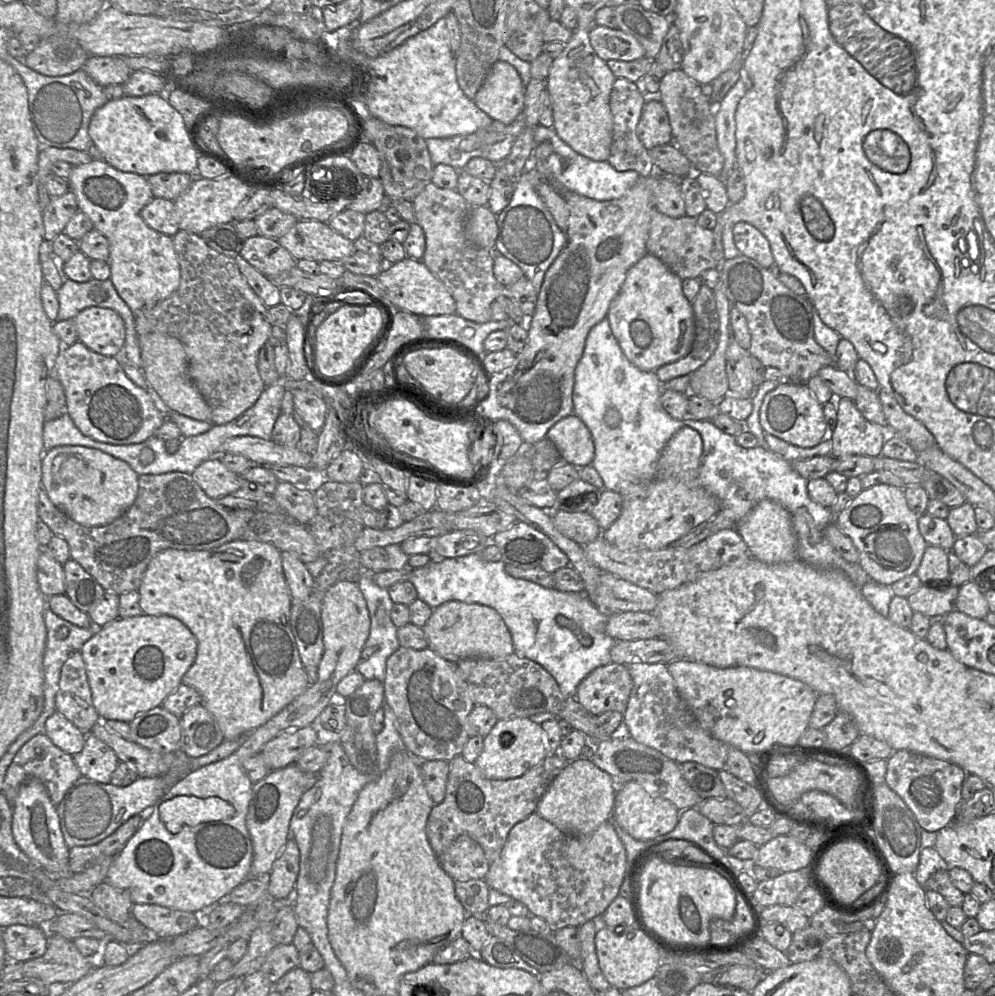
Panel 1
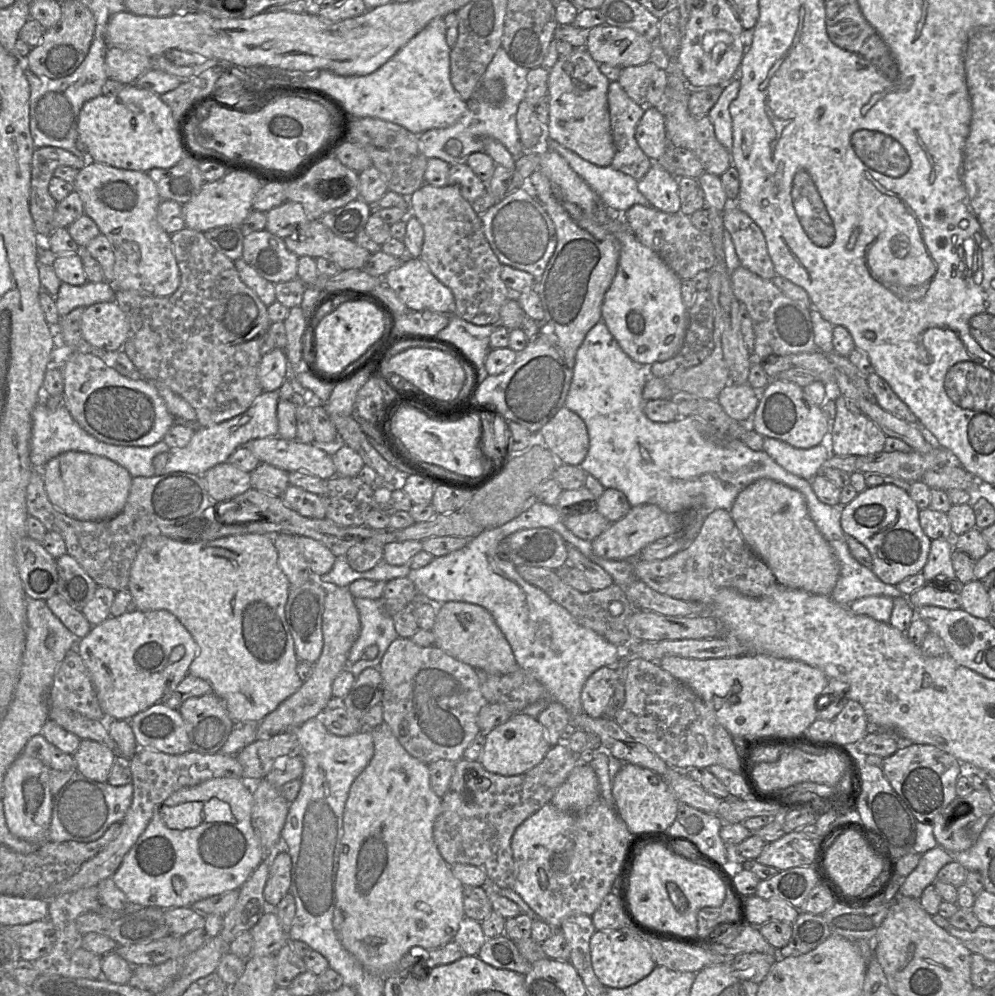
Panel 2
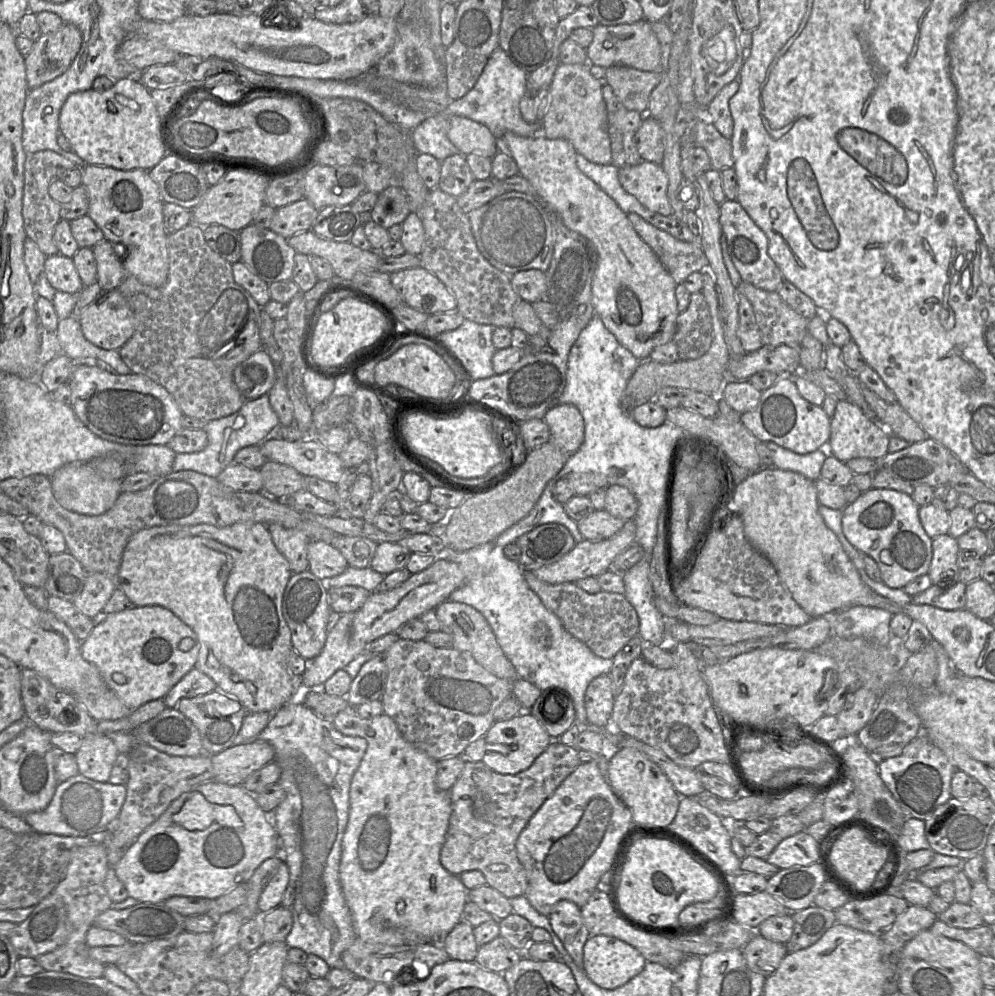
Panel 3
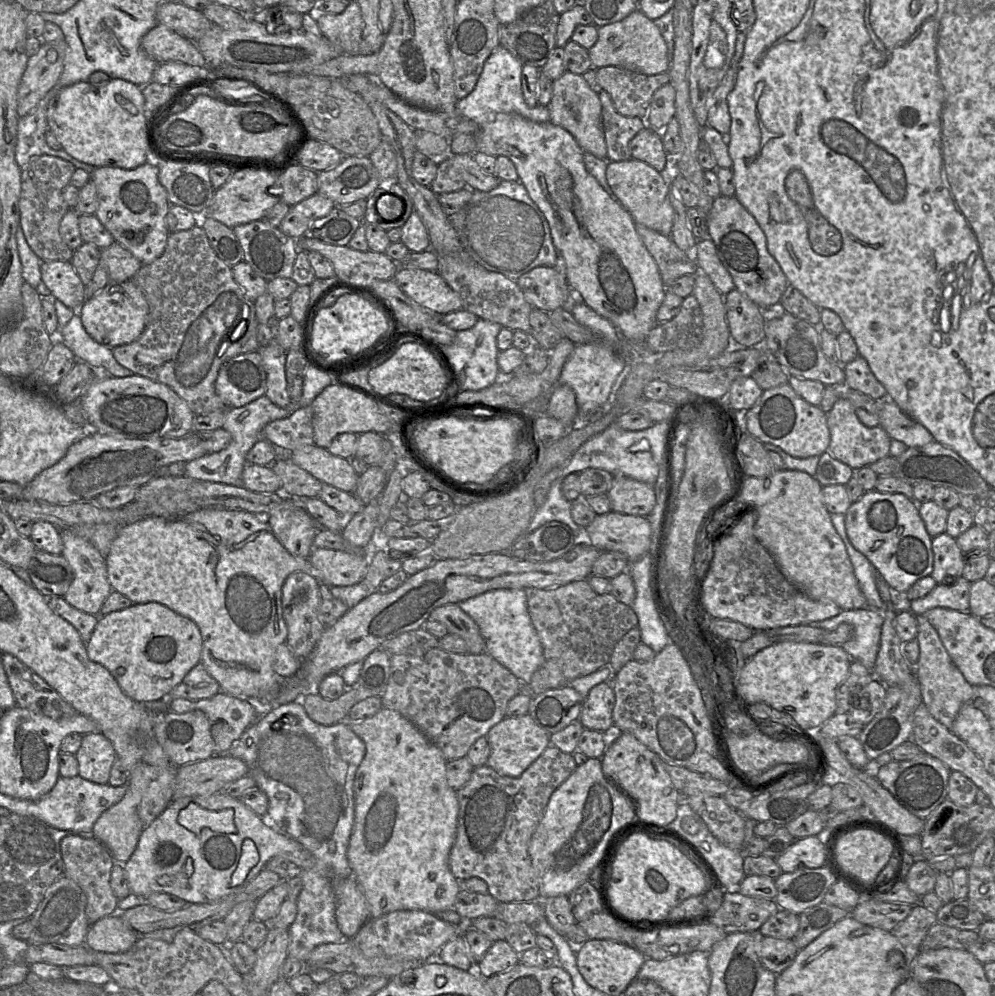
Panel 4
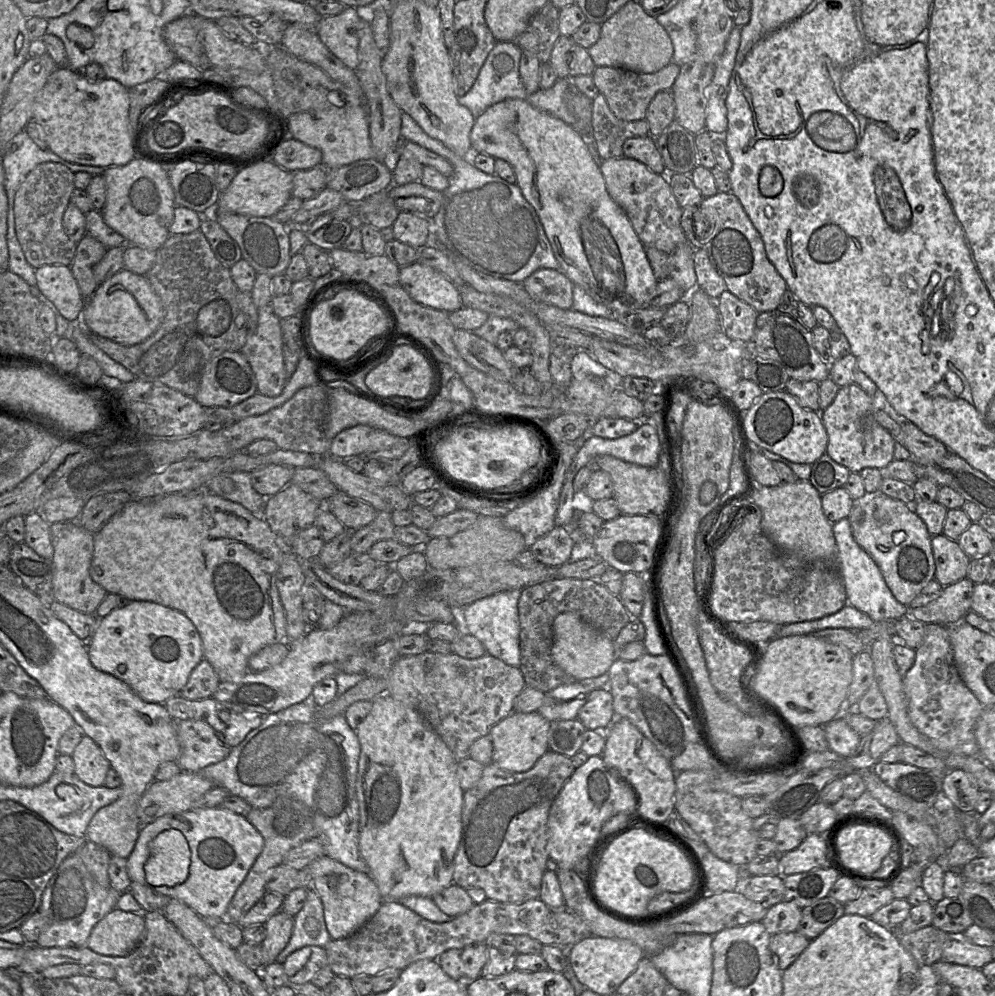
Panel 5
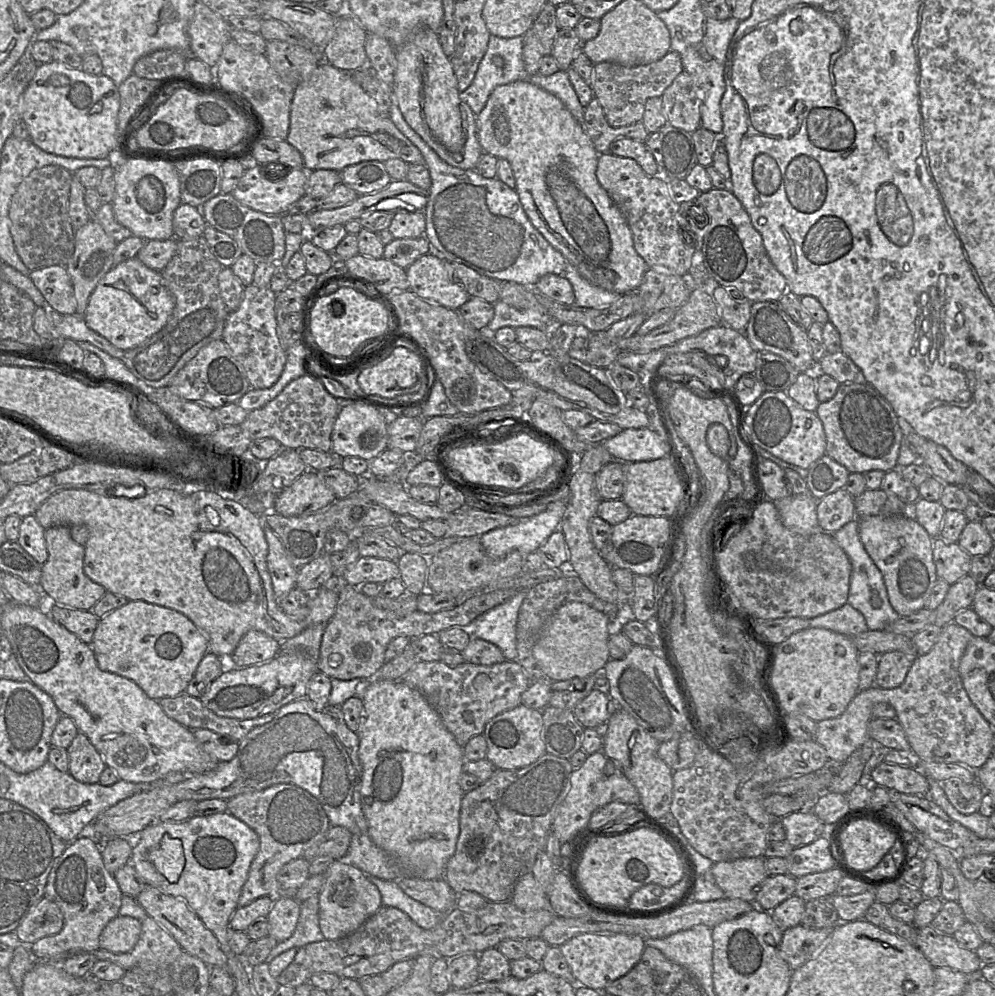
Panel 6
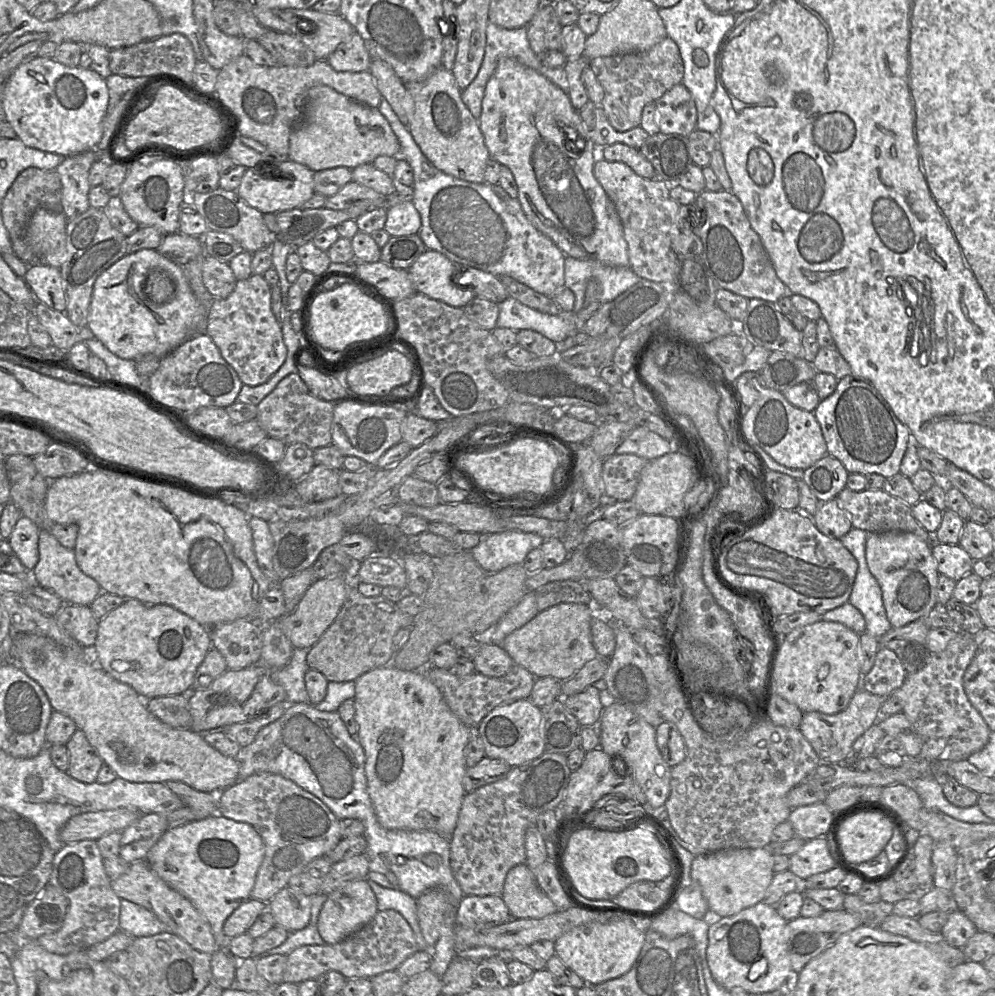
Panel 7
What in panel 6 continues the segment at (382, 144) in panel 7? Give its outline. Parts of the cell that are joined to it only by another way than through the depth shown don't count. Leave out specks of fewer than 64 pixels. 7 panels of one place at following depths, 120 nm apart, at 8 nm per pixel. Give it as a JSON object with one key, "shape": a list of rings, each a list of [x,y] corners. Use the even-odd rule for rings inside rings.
{"shape":[[[323,61],[295,88],[286,141],[300,152],[307,172],[319,169],[341,172],[363,161],[384,163],[389,159],[424,164],[420,150],[395,127],[389,116],[379,114],[376,103],[352,78],[351,72]]]}

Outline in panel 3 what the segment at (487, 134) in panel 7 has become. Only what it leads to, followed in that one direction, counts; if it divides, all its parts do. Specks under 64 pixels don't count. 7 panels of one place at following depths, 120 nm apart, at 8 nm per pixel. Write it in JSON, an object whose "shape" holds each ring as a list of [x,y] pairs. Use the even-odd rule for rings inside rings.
{"shape":[[[506,132],[498,138],[499,150],[507,150],[516,161],[519,174],[533,185],[537,197],[548,209],[558,213],[565,226],[587,238],[597,253],[596,267],[592,278],[592,301],[595,314],[618,341],[641,363],[651,362],[651,351],[670,341],[676,331],[677,308],[675,288],[677,283],[664,267],[651,247],[641,239],[632,226],[628,215],[598,184],[586,176],[578,167],[577,151],[566,139],[549,139],[542,134],[523,137]]]}

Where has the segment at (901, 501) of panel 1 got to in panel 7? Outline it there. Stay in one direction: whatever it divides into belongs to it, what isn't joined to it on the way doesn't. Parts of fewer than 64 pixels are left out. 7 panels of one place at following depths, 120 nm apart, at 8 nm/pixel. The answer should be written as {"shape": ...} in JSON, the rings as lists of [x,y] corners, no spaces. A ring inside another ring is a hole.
{"shape":[[[908,532],[869,533],[867,537],[865,555],[868,568],[881,587],[887,618],[894,628],[924,618],[938,606],[936,589],[940,573],[932,554],[932,544]]]}

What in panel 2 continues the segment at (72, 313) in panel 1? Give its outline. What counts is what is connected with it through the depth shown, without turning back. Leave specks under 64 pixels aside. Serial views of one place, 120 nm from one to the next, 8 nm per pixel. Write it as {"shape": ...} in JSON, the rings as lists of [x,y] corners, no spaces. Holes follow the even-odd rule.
{"shape":[[[87,281],[81,286],[62,282],[55,296],[55,303],[61,317],[80,306],[88,307],[95,303],[115,301],[115,293],[114,285],[106,281]]]}

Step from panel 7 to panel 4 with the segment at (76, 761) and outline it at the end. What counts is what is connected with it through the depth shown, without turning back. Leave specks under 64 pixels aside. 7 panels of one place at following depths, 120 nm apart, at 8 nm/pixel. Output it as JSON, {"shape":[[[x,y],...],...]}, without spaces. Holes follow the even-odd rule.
{"shape":[[[101,732],[83,734],[75,757],[80,777],[97,784],[108,783],[117,756],[112,743]]]}

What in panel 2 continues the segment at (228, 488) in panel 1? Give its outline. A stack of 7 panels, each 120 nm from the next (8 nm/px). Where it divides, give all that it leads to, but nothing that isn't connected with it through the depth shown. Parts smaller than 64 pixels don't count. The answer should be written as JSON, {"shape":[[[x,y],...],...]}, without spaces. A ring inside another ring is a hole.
{"shape":[[[224,462],[202,476],[209,498],[216,504],[231,500],[251,488],[250,473]]]}

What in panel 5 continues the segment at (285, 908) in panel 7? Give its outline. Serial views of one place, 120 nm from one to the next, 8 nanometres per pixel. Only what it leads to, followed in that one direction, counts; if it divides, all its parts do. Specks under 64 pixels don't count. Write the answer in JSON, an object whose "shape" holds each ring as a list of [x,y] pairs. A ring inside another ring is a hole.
{"shape":[[[282,909],[265,923],[266,938],[261,943],[263,968],[274,963],[279,953],[287,946],[292,936],[293,927],[294,917]]]}

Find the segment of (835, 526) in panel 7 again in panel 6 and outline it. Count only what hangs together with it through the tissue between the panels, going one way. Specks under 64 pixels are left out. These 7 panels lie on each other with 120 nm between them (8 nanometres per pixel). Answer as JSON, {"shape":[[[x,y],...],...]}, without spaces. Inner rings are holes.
{"shape":[[[841,488],[835,492],[818,499],[818,523],[823,531],[835,533],[845,524],[856,519],[854,497]]]}

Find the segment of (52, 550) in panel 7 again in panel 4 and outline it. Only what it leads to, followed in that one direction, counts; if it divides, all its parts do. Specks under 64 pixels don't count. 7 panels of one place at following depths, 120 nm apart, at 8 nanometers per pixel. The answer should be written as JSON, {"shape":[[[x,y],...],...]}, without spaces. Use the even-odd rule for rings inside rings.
{"shape":[[[61,529],[61,538],[63,543],[62,556],[66,558],[73,571],[73,580],[63,596],[64,600],[78,610],[100,615],[101,606],[112,591],[105,558],[92,543],[79,536],[74,529]]]}

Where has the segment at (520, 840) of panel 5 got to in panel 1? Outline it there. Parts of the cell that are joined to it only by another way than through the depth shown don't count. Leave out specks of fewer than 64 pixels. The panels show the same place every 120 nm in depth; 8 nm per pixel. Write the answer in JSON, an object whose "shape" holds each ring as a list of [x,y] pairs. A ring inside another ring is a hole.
{"shape":[[[560,752],[552,753],[519,777],[491,780],[483,776],[475,763],[467,762],[461,754],[456,756],[449,762],[444,800],[434,805],[426,825],[433,851],[439,856],[459,836],[468,835],[481,846],[491,864],[500,856],[513,826],[536,812],[537,804],[546,789],[568,762]]]}

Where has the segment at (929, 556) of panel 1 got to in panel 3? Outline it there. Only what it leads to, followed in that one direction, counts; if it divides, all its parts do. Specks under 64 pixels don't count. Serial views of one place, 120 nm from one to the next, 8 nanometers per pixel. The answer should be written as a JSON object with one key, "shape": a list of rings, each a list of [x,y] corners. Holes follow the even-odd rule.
{"shape":[[[943,534],[932,540],[932,561],[928,575],[933,585],[947,588],[959,582],[957,566],[960,551],[957,539]]]}

